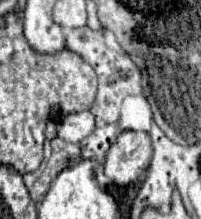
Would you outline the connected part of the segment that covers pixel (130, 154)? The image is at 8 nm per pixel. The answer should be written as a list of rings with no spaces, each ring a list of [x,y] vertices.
[[[125,130],[105,156],[105,176],[117,186],[139,180],[153,156],[153,142],[147,132]]]

